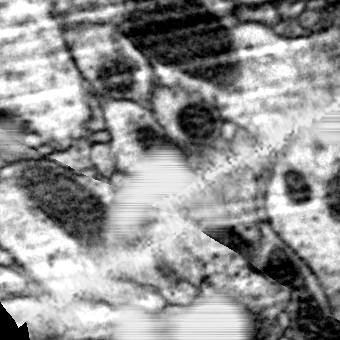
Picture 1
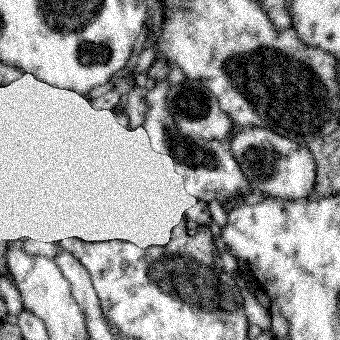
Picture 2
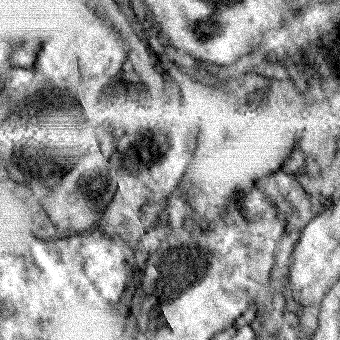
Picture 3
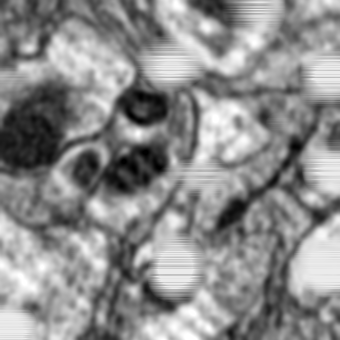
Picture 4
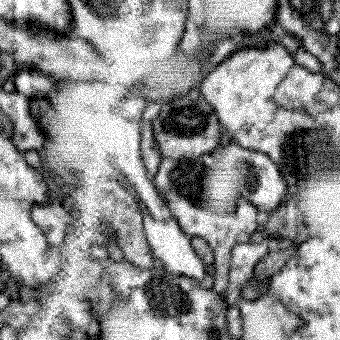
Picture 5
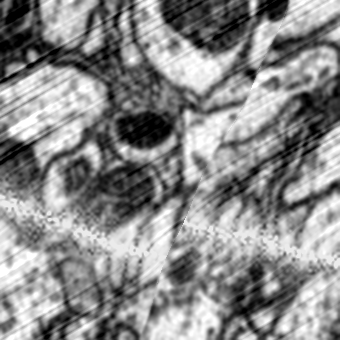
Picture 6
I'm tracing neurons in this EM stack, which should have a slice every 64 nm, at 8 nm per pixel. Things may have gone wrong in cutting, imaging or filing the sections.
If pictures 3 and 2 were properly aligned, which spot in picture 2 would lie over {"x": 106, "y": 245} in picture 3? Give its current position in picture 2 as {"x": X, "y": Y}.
{"x": 258, "y": 214}

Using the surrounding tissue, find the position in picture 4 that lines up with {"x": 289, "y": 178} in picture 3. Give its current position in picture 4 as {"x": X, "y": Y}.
{"x": 284, "y": 190}

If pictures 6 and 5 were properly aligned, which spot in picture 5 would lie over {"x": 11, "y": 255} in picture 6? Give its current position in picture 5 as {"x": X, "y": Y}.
{"x": 328, "y": 246}

